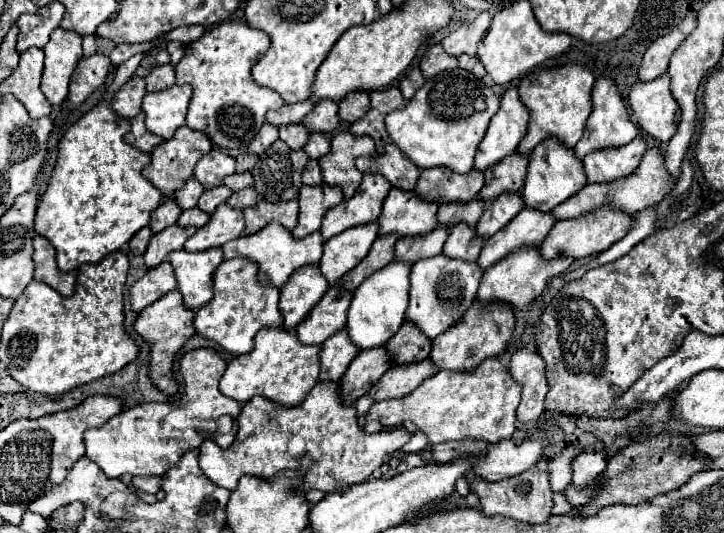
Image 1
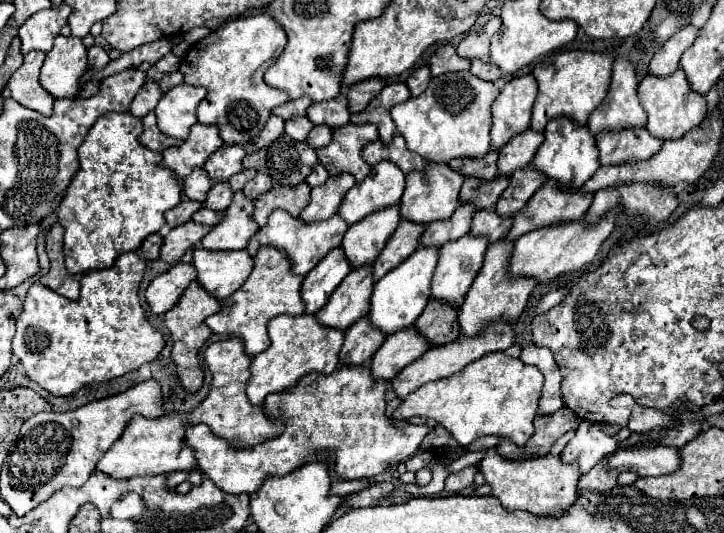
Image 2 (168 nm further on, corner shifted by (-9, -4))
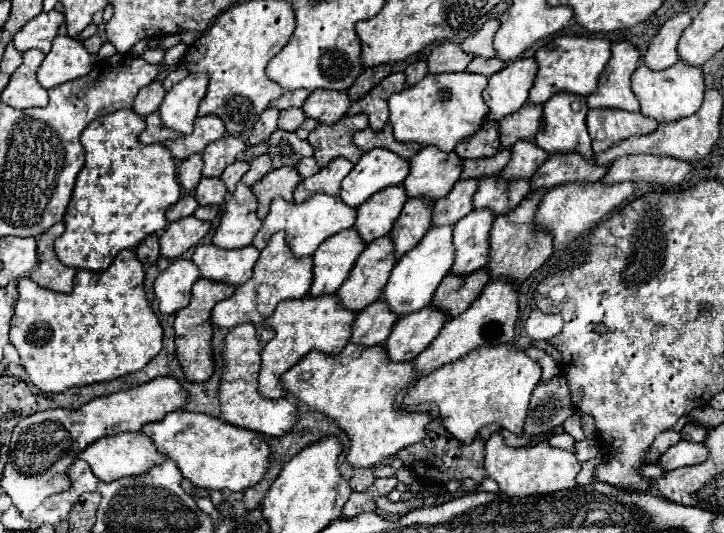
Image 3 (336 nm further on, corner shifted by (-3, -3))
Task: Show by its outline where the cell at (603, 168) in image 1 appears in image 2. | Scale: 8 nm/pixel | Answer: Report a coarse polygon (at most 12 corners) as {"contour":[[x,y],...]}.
{"contour":[[646,127],[596,135],[602,165],[648,159],[664,139]]}

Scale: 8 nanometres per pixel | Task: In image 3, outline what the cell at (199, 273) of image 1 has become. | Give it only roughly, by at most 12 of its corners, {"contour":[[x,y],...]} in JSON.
{"contour":[[254,246],[196,248],[202,278],[240,286],[252,276]]}

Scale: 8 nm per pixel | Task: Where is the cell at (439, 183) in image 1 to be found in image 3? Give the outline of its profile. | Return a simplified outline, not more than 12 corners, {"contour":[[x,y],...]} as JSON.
{"contour":[[498,122],[460,142],[462,158],[490,158],[498,152]]}

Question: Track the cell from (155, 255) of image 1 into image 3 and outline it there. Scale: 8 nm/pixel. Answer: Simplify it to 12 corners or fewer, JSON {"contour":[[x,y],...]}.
{"contour":[[194,216],[170,222],[160,254],[180,258],[210,230]]}

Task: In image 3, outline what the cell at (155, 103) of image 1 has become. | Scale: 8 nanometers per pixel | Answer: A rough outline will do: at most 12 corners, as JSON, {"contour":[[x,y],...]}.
{"contour":[[190,74],[166,92],[162,124],[190,134],[206,94],[206,74]]}

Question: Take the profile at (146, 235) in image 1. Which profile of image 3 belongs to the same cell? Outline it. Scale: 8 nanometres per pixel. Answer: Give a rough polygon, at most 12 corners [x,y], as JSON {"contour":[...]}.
{"contour":[[150,234],[136,248],[142,264],[154,264],[160,256],[158,236]]}

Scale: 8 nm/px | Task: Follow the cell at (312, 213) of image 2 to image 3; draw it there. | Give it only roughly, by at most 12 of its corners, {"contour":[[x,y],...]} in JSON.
{"contour":[[332,160],[318,174],[302,180],[294,192],[296,204],[324,192],[338,196],[340,182],[354,164]]}

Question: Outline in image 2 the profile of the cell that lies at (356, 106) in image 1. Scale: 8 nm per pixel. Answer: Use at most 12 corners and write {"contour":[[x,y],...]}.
{"contour":[[384,79],[354,83],[348,91],[352,113],[364,111],[384,87]]}

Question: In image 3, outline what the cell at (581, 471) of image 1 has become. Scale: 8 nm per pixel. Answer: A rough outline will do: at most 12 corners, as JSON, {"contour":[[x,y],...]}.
{"contour":[[680,440],[656,462],[662,470],[700,464],[704,444]]}

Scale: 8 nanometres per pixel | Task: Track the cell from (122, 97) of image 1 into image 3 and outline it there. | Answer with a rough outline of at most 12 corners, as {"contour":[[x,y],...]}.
{"contour":[[160,80],[138,92],[132,110],[148,116],[158,110],[164,94]]}

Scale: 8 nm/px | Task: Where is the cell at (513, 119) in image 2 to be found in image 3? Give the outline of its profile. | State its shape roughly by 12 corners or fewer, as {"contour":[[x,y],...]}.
{"contour":[[534,58],[492,74],[484,90],[488,118],[500,122],[528,100]]}

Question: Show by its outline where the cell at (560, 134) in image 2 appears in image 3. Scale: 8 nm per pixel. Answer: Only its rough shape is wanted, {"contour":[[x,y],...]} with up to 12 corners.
{"contour":[[554,94],[534,144],[550,156],[594,156],[586,98]]}

